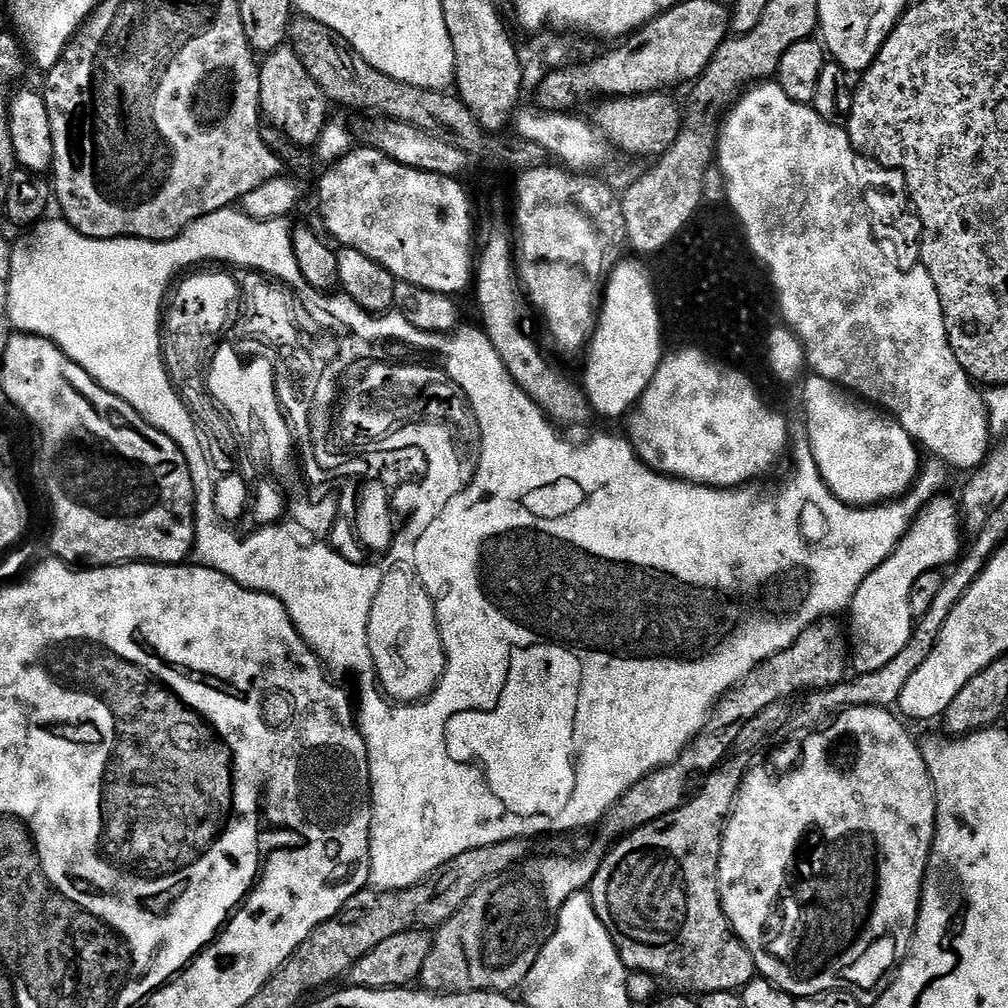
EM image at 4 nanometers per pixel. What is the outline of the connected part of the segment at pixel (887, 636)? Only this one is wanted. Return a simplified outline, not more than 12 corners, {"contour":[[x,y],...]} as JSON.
{"contour":[[934,496],[850,605],[850,668],[882,670],[922,574],[955,565],[962,516]]}

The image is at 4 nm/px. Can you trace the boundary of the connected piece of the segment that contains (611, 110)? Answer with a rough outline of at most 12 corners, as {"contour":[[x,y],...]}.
{"contour":[[671,95],[604,98],[590,120],[613,149],[659,158],[682,114]]}

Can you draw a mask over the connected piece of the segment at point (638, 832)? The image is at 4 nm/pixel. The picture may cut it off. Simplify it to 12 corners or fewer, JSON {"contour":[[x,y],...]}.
{"contour":[[746,775],[627,833],[590,892],[625,968],[688,994],[758,976],[720,908]]}

